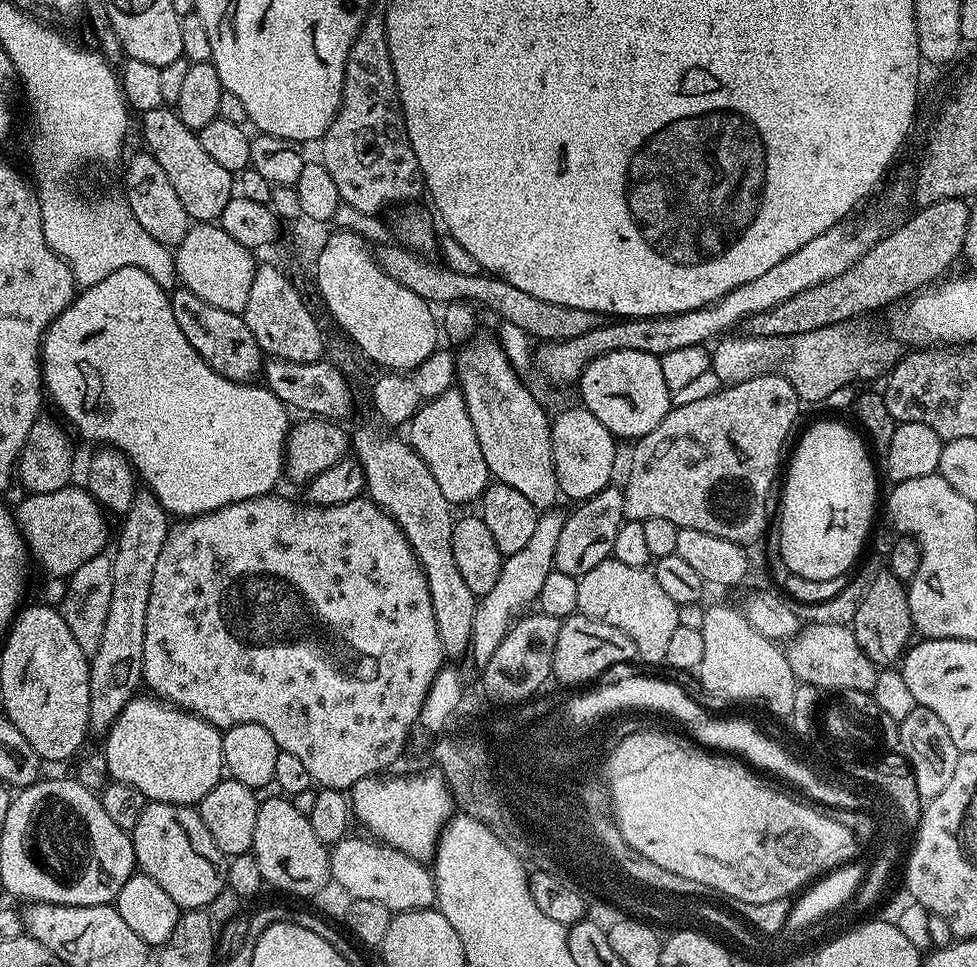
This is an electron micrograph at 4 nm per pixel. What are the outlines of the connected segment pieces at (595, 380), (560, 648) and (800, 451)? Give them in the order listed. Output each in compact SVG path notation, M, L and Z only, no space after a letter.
M618 350L617 352L608 352L604 356L594 358L585 366L583 374L578 381L578 389L583 407L606 426L613 436L623 438L625 436L629 442L635 442L641 436L650 434L666 418L666 414L672 411L674 407L674 396L666 386L666 381L662 376L662 366L660 357L654 354L642 354L642 350Z
M573 614L561 623L558 630L558 638L554 644L552 654L552 670L551 675L558 678L564 684L580 684L576 686L588 686L593 682L599 681L600 675L607 667L612 667L616 662L632 662L637 659L636 647L634 642L630 642L630 638L626 634L622 634L622 630L618 630L614 626L606 626L606 622L598 622L589 616L581 616Z
M820 420L810 425L800 436L792 461L787 461L778 555L785 569L798 574L798 578L823 582L825 578L848 574L872 528L876 472L868 457L870 448L865 437L852 428L840 420Z

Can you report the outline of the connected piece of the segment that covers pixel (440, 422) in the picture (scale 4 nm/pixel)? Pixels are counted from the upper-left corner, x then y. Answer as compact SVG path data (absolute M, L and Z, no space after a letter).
M453 386L435 399L425 402L409 421L407 430L409 443L426 461L438 482L439 490L450 504L459 506L464 502L473 503L483 495L490 483L490 473L466 410L464 396L457 387Z

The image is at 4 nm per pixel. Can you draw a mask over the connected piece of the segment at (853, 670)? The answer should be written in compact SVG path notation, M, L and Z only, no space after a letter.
M805 623L786 644L786 655L790 670L801 684L812 684L816 689L843 694L846 690L862 690L873 693L875 690L878 665L870 662L858 646L851 627L844 624Z

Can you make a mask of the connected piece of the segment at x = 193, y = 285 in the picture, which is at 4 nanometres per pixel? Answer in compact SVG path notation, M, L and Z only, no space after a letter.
M193 223L186 238L182 238L182 242L176 245L174 255L179 283L202 298L202 302L210 302L210 306L218 306L218 310L241 314L246 310L258 260L252 257L255 255L249 248L242 246L242 242L234 242L234 238L230 238L230 234L226 234L219 223Z

